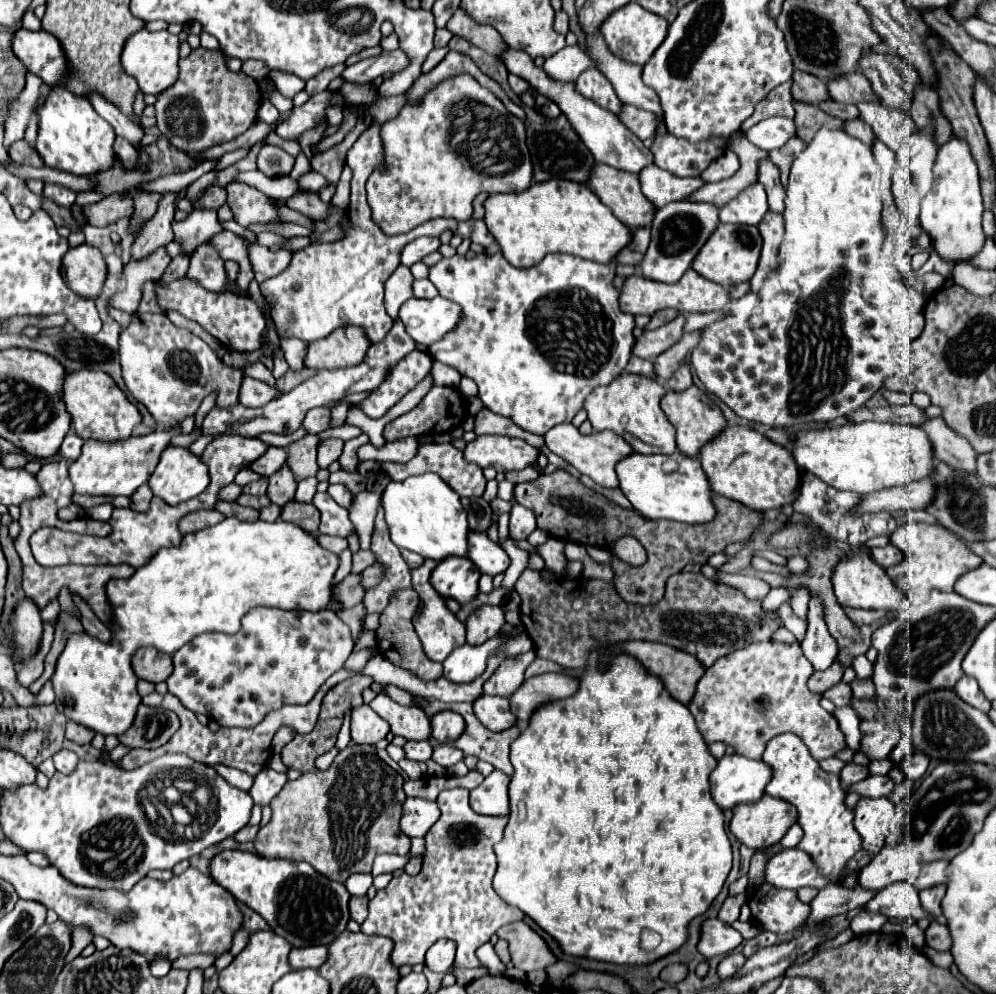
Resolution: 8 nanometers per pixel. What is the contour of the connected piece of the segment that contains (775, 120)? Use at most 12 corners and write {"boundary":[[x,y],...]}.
{"boundary":[[768,117],[746,131],[764,151],[796,135],[794,121]]}

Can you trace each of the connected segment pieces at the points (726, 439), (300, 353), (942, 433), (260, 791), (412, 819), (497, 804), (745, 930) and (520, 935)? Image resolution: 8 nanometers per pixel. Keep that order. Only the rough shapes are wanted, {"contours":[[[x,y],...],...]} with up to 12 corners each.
{"contours":[[[750,427],[700,451],[712,491],[762,513],[792,505],[800,469]],[[298,339],[280,341],[292,371],[302,369],[304,345]],[[940,417],[920,427],[936,459],[976,471],[976,451]],[[264,767],[254,777],[250,795],[264,807],[286,783],[286,773]],[[408,797],[400,827],[424,837],[438,817],[434,801]],[[494,769],[470,791],[482,815],[508,815],[510,777]],[[737,920],[732,926],[744,939],[759,934],[759,927],[751,921]],[[524,921],[500,927],[516,969],[546,969],[558,961]]]}

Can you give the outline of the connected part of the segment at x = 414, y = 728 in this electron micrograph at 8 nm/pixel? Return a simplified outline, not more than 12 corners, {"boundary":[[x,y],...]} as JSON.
{"boundary":[[384,693],[370,707],[394,735],[424,741],[430,719],[420,707],[404,707]]}

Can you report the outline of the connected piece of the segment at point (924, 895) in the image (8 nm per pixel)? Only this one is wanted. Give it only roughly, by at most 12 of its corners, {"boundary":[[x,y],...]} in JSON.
{"boundary":[[946,887],[920,891],[922,907],[928,915],[942,915],[940,903]]}

